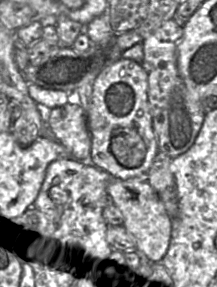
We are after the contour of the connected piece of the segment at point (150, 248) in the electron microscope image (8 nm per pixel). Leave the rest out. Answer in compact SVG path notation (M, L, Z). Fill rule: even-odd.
M112 178L107 192L123 215L123 226L136 245L137 252L148 265L157 265L167 253L171 239L172 220L152 186L139 179Z

